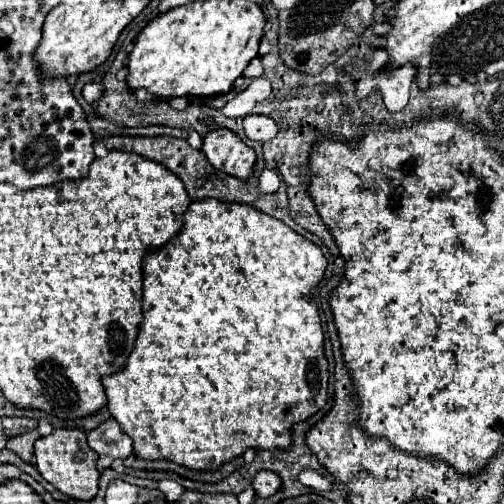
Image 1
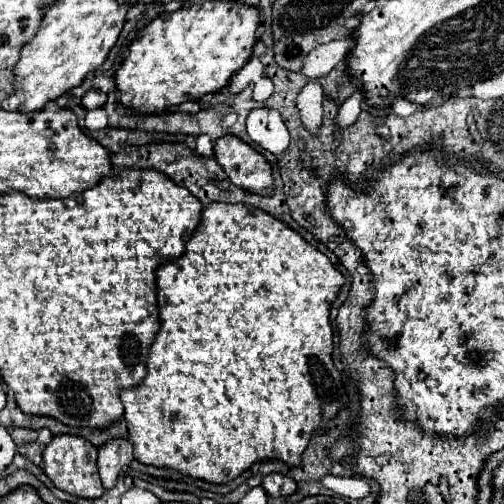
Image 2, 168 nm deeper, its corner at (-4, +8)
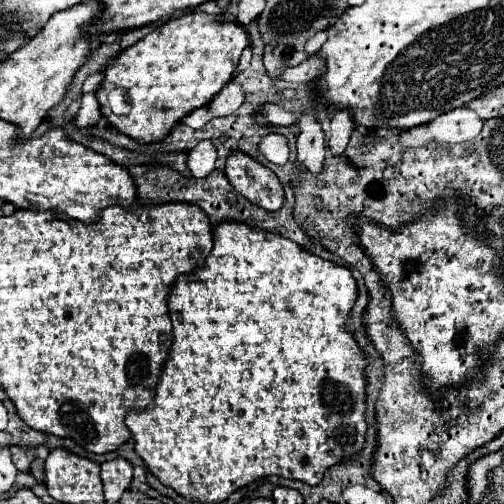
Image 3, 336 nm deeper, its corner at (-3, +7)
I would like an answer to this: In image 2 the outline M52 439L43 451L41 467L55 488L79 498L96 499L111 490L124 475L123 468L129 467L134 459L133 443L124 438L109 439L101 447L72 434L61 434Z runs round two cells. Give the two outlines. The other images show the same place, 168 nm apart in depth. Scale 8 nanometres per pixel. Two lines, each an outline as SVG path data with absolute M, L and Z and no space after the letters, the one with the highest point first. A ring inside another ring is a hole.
M72 434L54 436L43 451L42 469L53 482L55 488L67 494L85 499L96 499L105 492L99 475L98 447L86 439Z
M109 439L108 442L98 447L98 468L105 491L117 485L118 478L123 473L125 466L130 466L134 459L134 446L128 439Z

